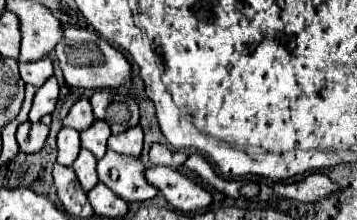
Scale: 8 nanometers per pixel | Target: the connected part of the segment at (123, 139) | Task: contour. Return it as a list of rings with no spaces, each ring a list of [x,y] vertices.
[[[132,127],[126,129],[124,133],[112,135],[108,139],[108,149],[122,153],[122,155],[132,155],[132,157],[140,157],[142,151],[142,129],[140,127]]]

